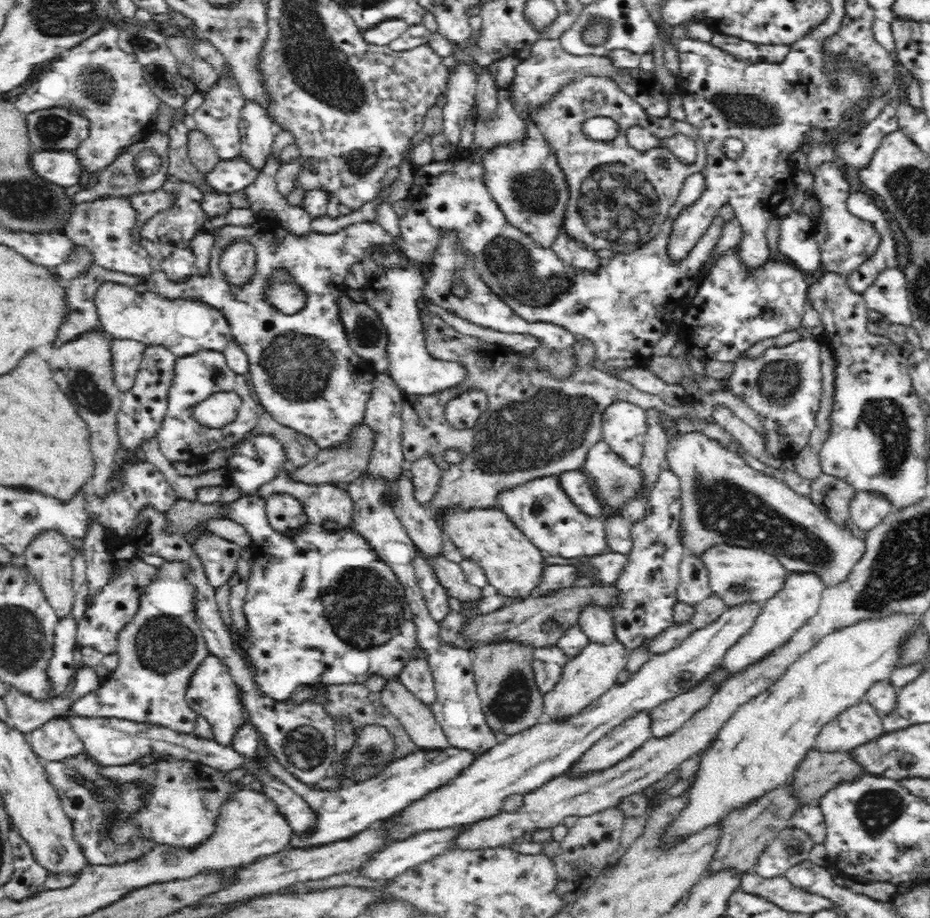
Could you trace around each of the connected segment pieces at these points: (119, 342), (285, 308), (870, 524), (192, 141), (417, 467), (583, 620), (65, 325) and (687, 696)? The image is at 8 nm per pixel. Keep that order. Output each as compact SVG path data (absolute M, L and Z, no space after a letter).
M113 339L113 368L118 389L127 391L140 370L144 352L149 345L136 339Z
M279 271L269 289L269 302L285 315L292 315L302 310L306 298L297 286L292 285L286 271Z
M857 491L850 504L851 522L856 527L869 531L894 510L894 504L886 495L880 492Z
M200 129L188 131L187 153L192 164L202 174L210 172L221 161L216 147Z
M424 455L415 460L408 467L416 487L416 499L422 504L430 504L432 498L438 494L438 486L442 480L442 469L430 455Z
M586 603L578 613L577 622L589 641L604 642L615 637L612 615L606 605Z
M94 263L90 266L90 270L87 270L84 274L78 274L74 278L71 278L69 281L62 284L62 287L66 289L67 293L67 312L66 316L64 316L62 320L62 324L56 331L56 336L52 344L56 344L57 346L58 344L70 342L71 339L75 339L79 334L96 327L98 329L102 329L94 303L94 296L96 296L98 288L100 288L102 284L106 284L106 282L122 284L132 290L135 290L136 293L149 292L149 286L146 278L107 270L106 268Z
M720 666L714 672L707 674L692 690L664 701L650 710L652 737L662 739L681 730L683 725L710 704L712 697L730 675L730 670Z

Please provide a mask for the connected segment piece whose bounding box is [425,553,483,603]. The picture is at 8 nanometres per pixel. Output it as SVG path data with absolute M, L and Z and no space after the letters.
M440 553L428 555L425 559L432 567L438 582L446 588L449 596L456 597L464 603L483 600L482 589L468 584L459 564L450 562L450 560Z

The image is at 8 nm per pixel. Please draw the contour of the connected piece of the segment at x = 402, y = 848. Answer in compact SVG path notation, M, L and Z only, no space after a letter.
M456 825L438 830L420 831L410 835L404 840L398 840L391 844L389 848L382 850L376 857L368 862L364 867L356 870L356 873L373 880L392 880L400 876L406 870L429 862L442 854L457 849L458 836L466 830L466 825Z

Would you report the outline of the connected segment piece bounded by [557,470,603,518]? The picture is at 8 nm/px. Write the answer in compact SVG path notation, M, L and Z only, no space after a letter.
M574 470L561 474L557 479L559 488L580 513L588 517L603 518L603 507L590 488L584 473Z

